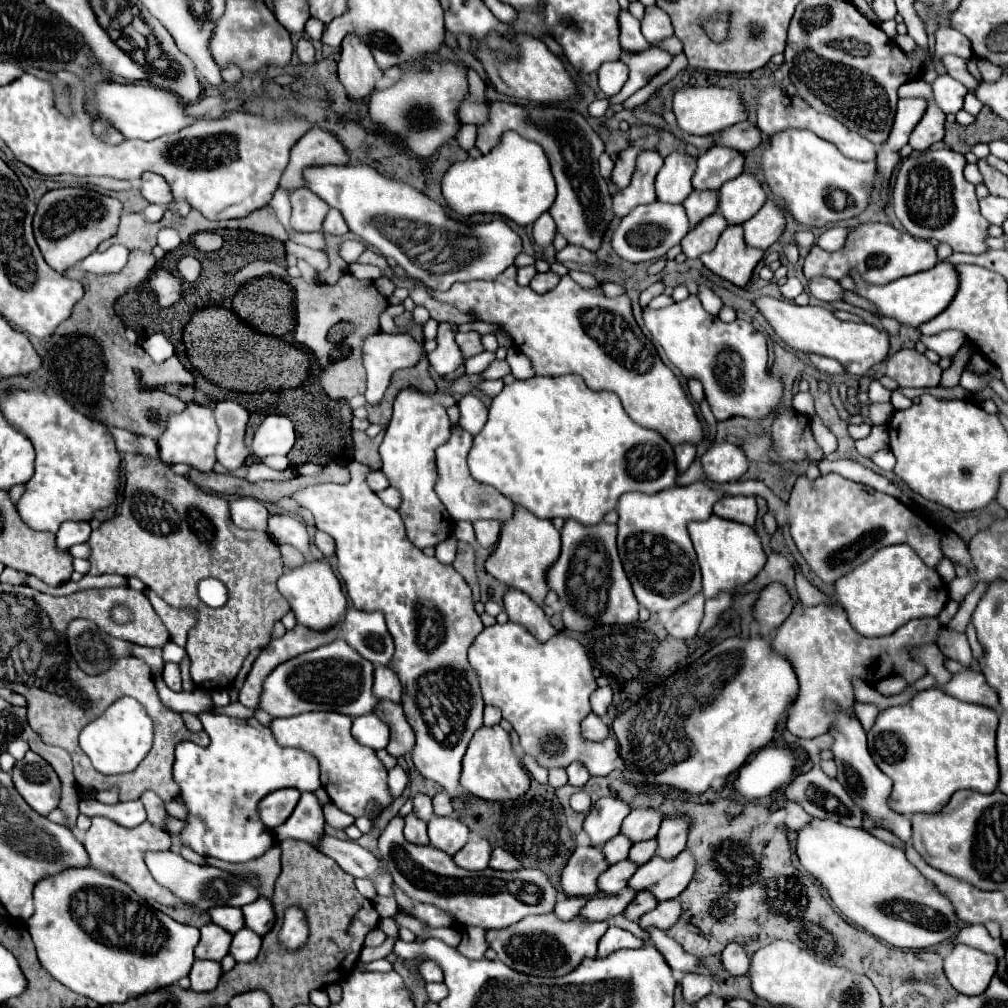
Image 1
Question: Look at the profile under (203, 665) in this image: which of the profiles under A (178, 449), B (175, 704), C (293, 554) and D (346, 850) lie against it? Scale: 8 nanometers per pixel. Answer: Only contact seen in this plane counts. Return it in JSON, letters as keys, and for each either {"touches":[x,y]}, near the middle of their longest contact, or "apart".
{"A":{"touches":[164,462]},"B":{"touches":[202,690]},"C":{"touches":[282,557]},"D":"apart"}

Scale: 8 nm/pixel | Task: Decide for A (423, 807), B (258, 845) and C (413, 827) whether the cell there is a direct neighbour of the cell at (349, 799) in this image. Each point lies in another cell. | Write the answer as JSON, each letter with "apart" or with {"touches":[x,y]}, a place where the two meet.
{"A":"apart","B":{"touches":[298,749]},"C":"apart"}

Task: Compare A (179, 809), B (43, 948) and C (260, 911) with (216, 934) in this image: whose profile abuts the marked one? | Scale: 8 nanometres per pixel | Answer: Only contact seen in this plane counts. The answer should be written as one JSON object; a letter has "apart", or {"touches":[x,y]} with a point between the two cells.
{"A":"apart","B":{"touches":[196,944]},"C":"apart"}

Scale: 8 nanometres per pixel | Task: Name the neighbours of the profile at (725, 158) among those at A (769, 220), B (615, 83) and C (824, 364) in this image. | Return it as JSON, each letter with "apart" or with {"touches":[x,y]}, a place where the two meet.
{"A":"apart","B":"apart","C":"apart"}

